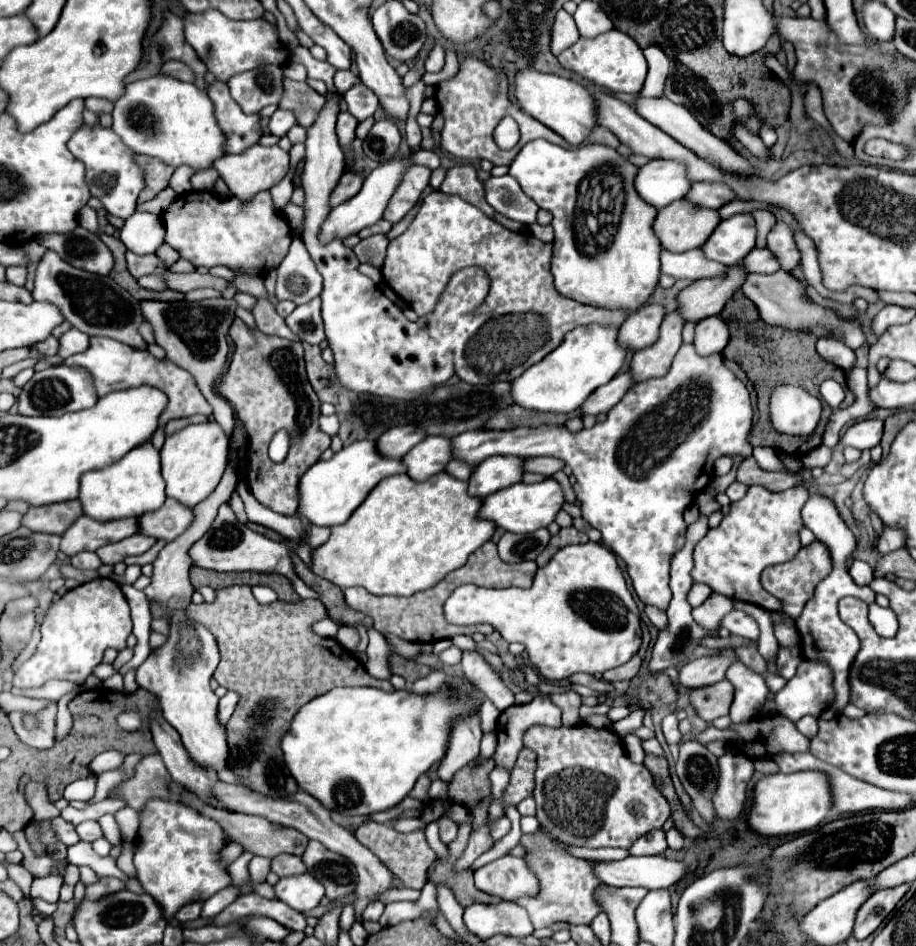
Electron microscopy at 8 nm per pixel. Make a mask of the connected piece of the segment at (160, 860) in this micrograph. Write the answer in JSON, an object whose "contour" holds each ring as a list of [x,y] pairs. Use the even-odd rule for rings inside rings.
{"contour":[[[151,799],[139,817],[141,843],[135,851],[137,879],[141,881],[143,889],[163,907],[167,921],[171,921],[173,913],[177,913],[177,909],[183,905],[191,901],[205,901],[231,885],[229,873],[219,861],[219,851],[223,849],[223,831],[215,821],[179,801],[163,799]]]}

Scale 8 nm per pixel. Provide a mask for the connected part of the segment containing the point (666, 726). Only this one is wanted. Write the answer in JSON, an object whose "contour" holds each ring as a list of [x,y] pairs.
{"contour":[[[673,713],[663,719],[663,735],[665,735],[665,739],[667,739],[669,745],[671,745],[671,743],[681,743],[681,739],[683,739],[677,723],[679,723],[679,721],[677,721],[677,717],[675,717]]]}

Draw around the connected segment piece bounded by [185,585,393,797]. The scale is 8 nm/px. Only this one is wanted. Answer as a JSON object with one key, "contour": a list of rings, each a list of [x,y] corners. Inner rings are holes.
{"contour":[[[233,585],[219,589],[213,603],[191,603],[185,613],[193,623],[209,629],[217,639],[221,651],[221,663],[215,671],[217,683],[241,695],[227,723],[227,741],[231,749],[229,769],[253,791],[279,797],[297,791],[283,761],[281,739],[301,705],[335,687],[377,687],[393,691],[389,681],[369,677],[335,639],[323,639],[311,631],[315,621],[327,617],[323,603],[317,599],[261,605],[255,601],[251,587]]]}

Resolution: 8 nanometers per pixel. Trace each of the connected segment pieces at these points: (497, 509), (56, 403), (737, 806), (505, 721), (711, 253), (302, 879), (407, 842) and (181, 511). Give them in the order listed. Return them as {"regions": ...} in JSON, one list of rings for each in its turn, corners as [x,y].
{"regions":[[[[549,477],[541,483],[515,483],[513,487],[505,487],[501,491],[485,497],[479,517],[489,519],[489,521],[497,523],[497,527],[511,531],[511,533],[533,533],[533,531],[553,523],[557,513],[561,511],[563,503],[565,503],[565,495],[563,495],[561,485]]],[[[49,367],[45,371],[37,371],[31,381],[27,381],[21,389],[21,395],[17,397],[19,413],[27,417],[37,415],[49,415],[49,417],[61,417],[71,411],[89,409],[97,401],[97,391],[93,389],[93,377],[89,377],[87,369],[81,367]]],[[[731,749],[719,757],[719,787],[713,795],[713,805],[719,819],[737,819],[747,801],[747,783],[753,777],[753,761],[741,751]]],[[[535,695],[529,705],[513,705],[501,713],[497,723],[499,745],[493,755],[497,767],[507,771],[513,769],[515,759],[523,749],[523,733],[533,725],[561,725],[561,709],[553,705],[547,695]]],[[[751,213],[731,215],[729,219],[723,219],[717,225],[713,235],[701,249],[707,259],[731,267],[747,257],[747,253],[755,247],[755,237],[757,229]]],[[[303,873],[293,877],[281,877],[275,883],[275,895],[291,909],[299,913],[309,913],[319,905],[319,901],[325,895],[325,889],[315,877],[311,877],[309,873]]],[[[365,821],[357,827],[355,837],[359,843],[363,843],[367,849],[371,849],[409,889],[423,889],[427,883],[427,869],[435,863],[435,851],[429,847],[425,839],[425,831],[417,829],[411,833],[399,833],[391,825]]],[[[167,499],[165,505],[159,507],[157,511],[143,513],[139,517],[139,533],[173,541],[193,523],[193,517],[195,515],[191,507],[179,505],[179,501]]]]}

